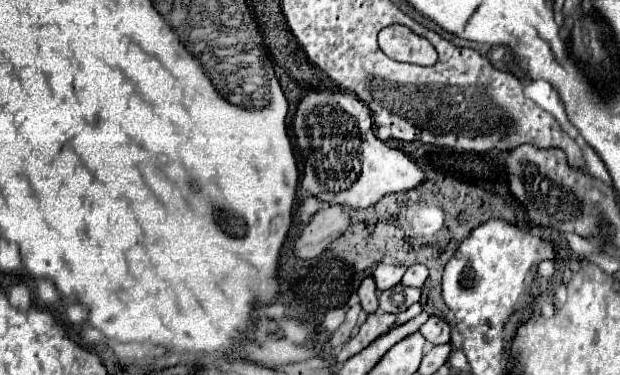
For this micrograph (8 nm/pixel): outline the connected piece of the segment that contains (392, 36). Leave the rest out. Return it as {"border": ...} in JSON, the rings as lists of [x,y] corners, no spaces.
{"border":[[[394,24],[378,34],[378,46],[396,62],[410,62],[418,66],[436,64],[436,50],[426,42],[426,38],[418,38],[406,26]]]}

